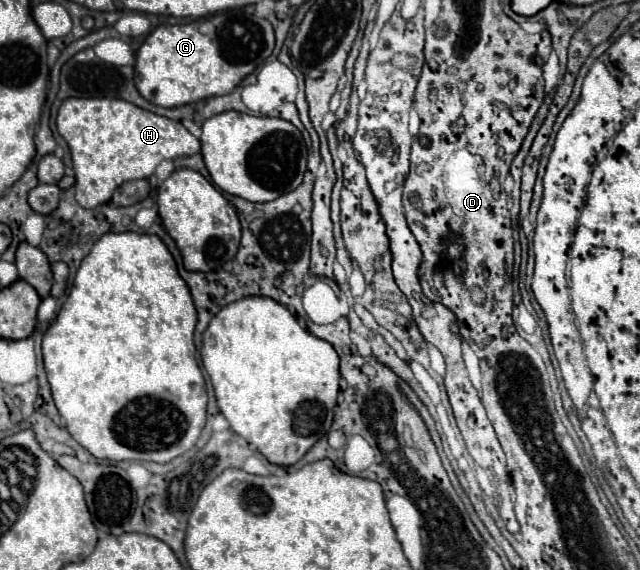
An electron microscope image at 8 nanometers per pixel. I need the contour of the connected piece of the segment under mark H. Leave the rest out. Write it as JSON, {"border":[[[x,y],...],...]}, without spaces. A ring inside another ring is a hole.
{"border":[[[69,97],[57,113],[57,131],[67,141],[75,167],[75,197],[85,209],[109,203],[113,191],[129,179],[147,179],[165,159],[195,155],[201,149],[179,121],[145,111],[123,99]]]}

